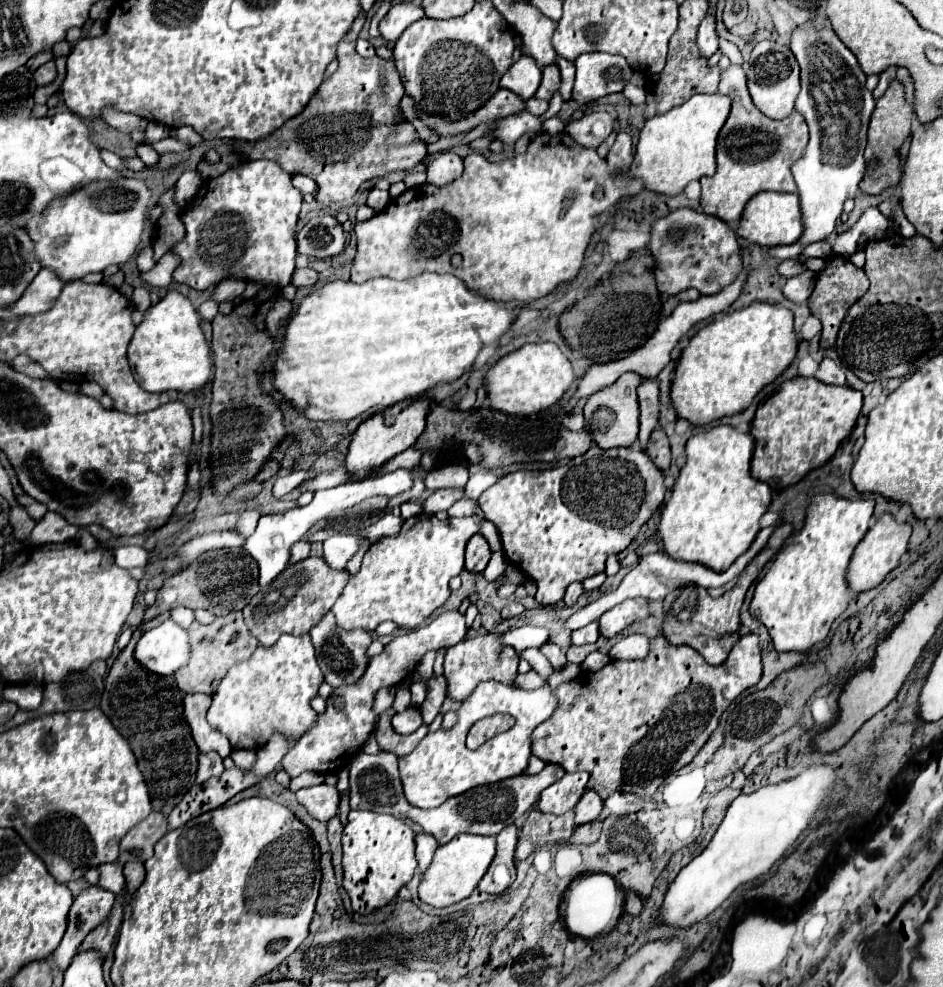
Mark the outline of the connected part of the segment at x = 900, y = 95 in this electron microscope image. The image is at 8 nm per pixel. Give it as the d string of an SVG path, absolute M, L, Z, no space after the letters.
M892 80L884 96L876 102L876 110L872 112L870 128L868 128L868 146L866 146L866 174L860 182L860 190L866 194L882 194L890 186L898 186L900 176L902 176L902 166L900 166L900 154L898 150L892 150L890 142L896 142L894 148L900 148L904 138L898 138L900 128L904 130L904 120L910 118L910 104L904 100L904 86L898 80Z

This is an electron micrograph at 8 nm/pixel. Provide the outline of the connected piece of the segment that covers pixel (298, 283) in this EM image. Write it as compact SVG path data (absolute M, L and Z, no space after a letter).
M300 268L294 272L292 276L292 284L296 288L302 288L302 286L314 286L318 282L318 272L312 270L312 268Z

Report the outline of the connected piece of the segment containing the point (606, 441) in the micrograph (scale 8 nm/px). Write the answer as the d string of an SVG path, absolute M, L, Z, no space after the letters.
M624 374L618 378L616 384L602 388L600 392L592 394L586 400L584 406L584 418L586 418L586 430L592 434L594 442L600 448L626 448L632 446L634 440L638 438L638 398L636 398L636 388L640 384L638 374Z

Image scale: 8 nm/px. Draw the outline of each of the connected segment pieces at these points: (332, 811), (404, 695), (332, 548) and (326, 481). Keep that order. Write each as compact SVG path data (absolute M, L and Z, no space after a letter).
M330 784L310 786L296 792L296 800L308 810L308 814L320 822L328 822L338 814L338 790Z
M396 688L396 698L394 698L394 710L406 710L410 706L410 690L408 688Z
M334 534L324 540L324 560L332 570L344 570L346 562L358 552L362 542L368 542L364 534Z
M344 465L331 472L325 472L319 477L303 483L298 490L309 490L316 492L317 490L331 488L340 484L345 484L350 481L350 476Z

